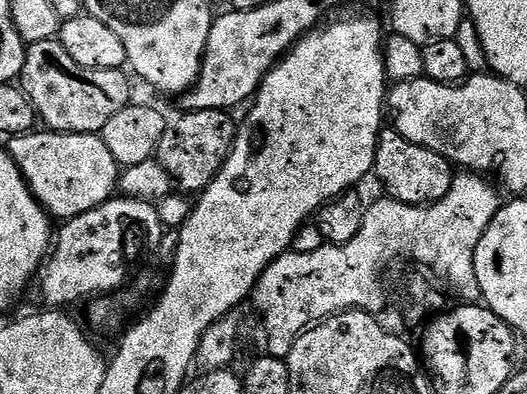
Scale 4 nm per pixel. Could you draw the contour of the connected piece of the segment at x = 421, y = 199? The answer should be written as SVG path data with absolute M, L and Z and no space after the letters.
M390 127L384 128L379 135L373 173L376 178L379 176L380 183L387 188L386 196L390 200L406 205L432 205L445 199L453 180L450 161L437 155L437 151L429 151L429 147L409 143L409 139Z

